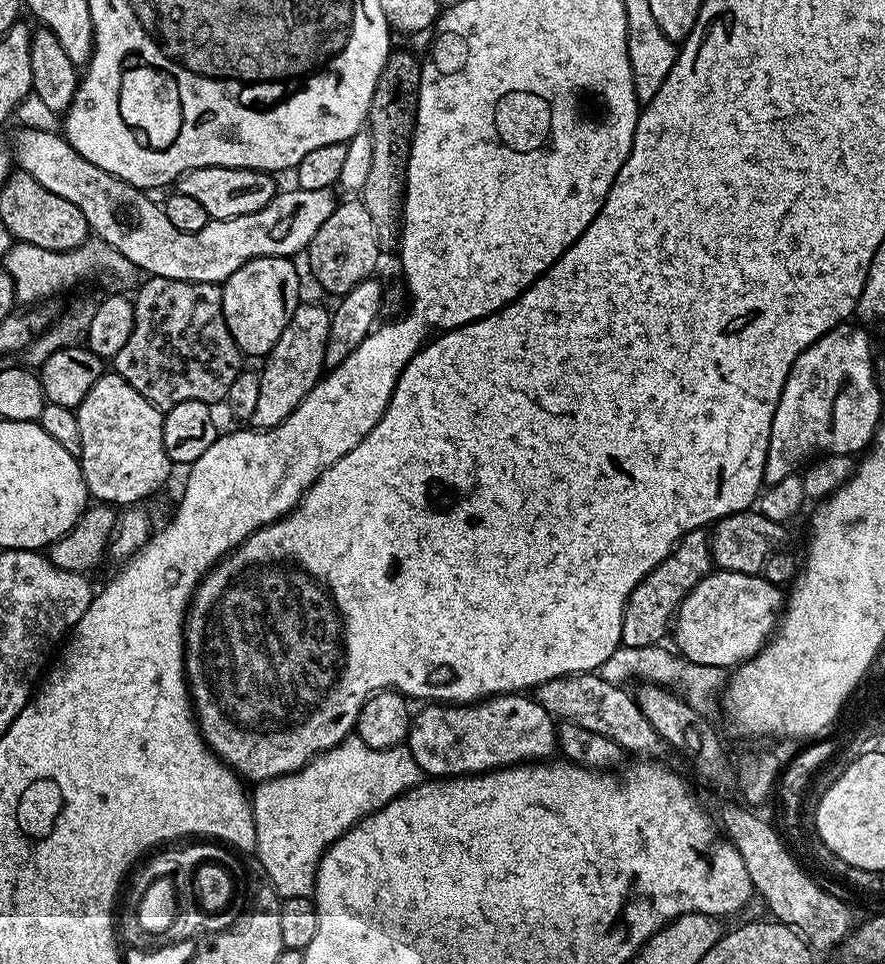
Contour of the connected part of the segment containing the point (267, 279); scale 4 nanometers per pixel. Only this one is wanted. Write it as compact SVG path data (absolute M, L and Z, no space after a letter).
M259 256L246 262L246 266L234 270L234 274L230 274L230 278L224 281L222 291L224 294L222 306L224 307L226 326L245 357L267 357L274 342L278 342L278 334L282 334L282 330L286 330L286 322L290 322L297 304L301 303L298 274L294 270L292 260L287 256Z

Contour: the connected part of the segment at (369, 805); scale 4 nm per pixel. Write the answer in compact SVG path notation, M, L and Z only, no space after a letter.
M353 734L296 772L259 781L250 792L256 831L254 856L260 859L277 897L311 897L324 851L358 821L372 816L395 796L409 792L421 780L418 762L404 744L374 750Z

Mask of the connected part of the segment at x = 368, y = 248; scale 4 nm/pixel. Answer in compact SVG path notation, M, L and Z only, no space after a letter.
M363 199L348 200L337 203L334 214L322 222L322 230L314 234L308 243L308 261L314 270L314 278L324 288L325 293L343 294L349 292L358 282L369 279L380 260L382 249L374 234L374 222L366 210Z

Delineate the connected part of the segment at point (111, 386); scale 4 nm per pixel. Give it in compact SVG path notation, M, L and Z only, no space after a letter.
M115 370L99 377L74 411L82 437L80 469L93 501L108 506L136 506L167 482L170 461L166 446L162 446L164 412L142 398Z

